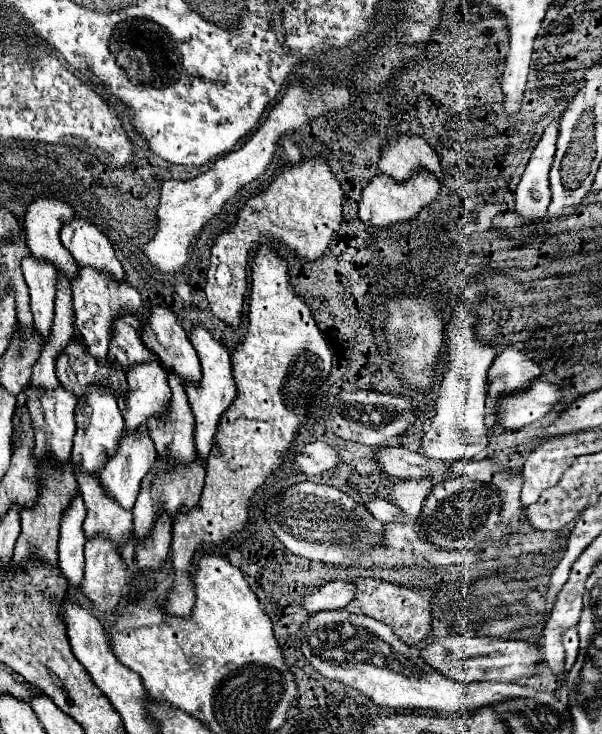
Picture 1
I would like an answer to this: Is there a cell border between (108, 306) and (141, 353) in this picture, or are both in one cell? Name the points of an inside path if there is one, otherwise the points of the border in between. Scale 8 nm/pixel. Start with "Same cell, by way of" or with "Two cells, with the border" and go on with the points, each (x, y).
Two cells, with the border (107, 360), (108, 347), (112, 336), (112, 323), (115, 322), (115, 320), (121, 314), (126, 314), (127, 312), (140, 315)

